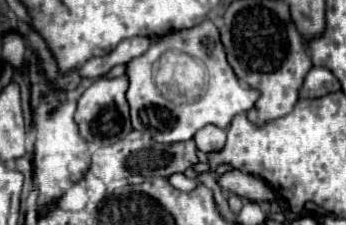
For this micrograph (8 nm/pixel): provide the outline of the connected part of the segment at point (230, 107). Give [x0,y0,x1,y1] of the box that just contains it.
[125,20,259,144]

